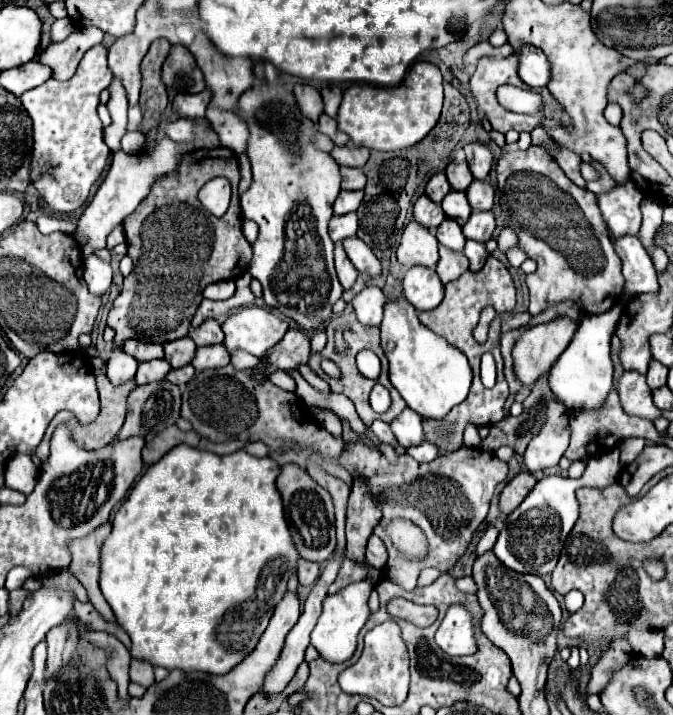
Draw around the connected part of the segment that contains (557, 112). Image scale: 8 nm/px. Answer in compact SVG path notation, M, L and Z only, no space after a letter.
M514 54L508 56L508 58L480 58L478 68L476 68L476 72L472 74L472 78L470 78L472 96L474 96L476 104L478 104L478 112L482 112L482 114L488 118L488 122L492 124L492 128L494 128L496 132L502 132L502 134L506 134L508 130L532 132L536 126L542 124L544 118L558 118L565 128L570 128L568 115L558 102L552 100L552 96L550 96L547 87L533 89L534 92L539 93L540 96L544 98L544 108L542 108L542 112L538 112L538 114L516 114L516 112L504 110L504 108L496 102L496 88L498 88L500 84L514 84L514 86L518 86L518 88L526 88L526 84L524 84L524 82L520 80L520 76L518 76L518 58L516 58Z

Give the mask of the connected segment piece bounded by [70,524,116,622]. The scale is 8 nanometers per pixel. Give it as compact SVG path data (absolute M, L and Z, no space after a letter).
M104 524L92 532L92 536L74 540L70 546L72 552L72 570L76 572L82 586L88 590L88 598L94 608L104 616L106 622L116 622L112 608L100 592L100 550L104 540L110 536L110 524Z

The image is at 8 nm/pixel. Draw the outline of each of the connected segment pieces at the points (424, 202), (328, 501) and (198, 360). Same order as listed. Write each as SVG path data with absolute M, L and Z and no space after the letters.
M422 194L416 204L414 204L414 220L430 230L436 230L440 226L440 222L446 218L444 210L440 204L432 202L426 194Z
M286 464L282 466L282 472L276 480L276 486L282 494L284 500L284 512L286 512L286 520L290 524L292 536L294 536L294 544L300 552L300 556L304 560L310 562L324 562L330 558L330 554L334 552L336 546L336 528L334 528L334 504L330 494L316 484L308 472L304 468L300 468L298 464Z
M212 344L212 346L196 348L196 356L192 360L192 366L196 370L204 370L204 368L222 368L228 362L230 362L230 354L224 348L224 344Z

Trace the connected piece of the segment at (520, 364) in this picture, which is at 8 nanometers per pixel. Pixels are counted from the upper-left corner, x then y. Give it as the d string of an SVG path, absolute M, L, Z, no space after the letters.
M558 318L548 324L538 324L528 328L520 340L512 348L512 358L514 358L514 376L522 386L532 386L544 372L552 368L552 364L558 360L558 356L568 348L574 332L578 328L578 322L570 318Z

